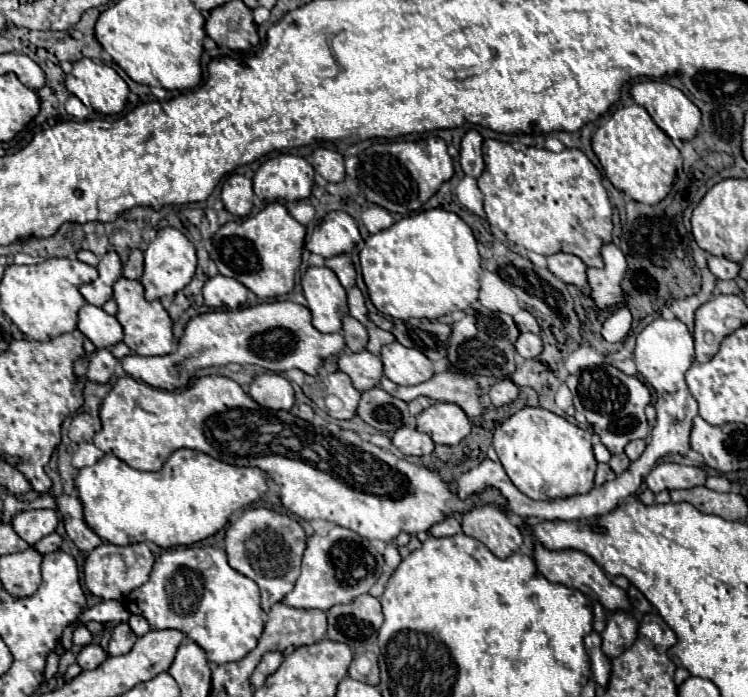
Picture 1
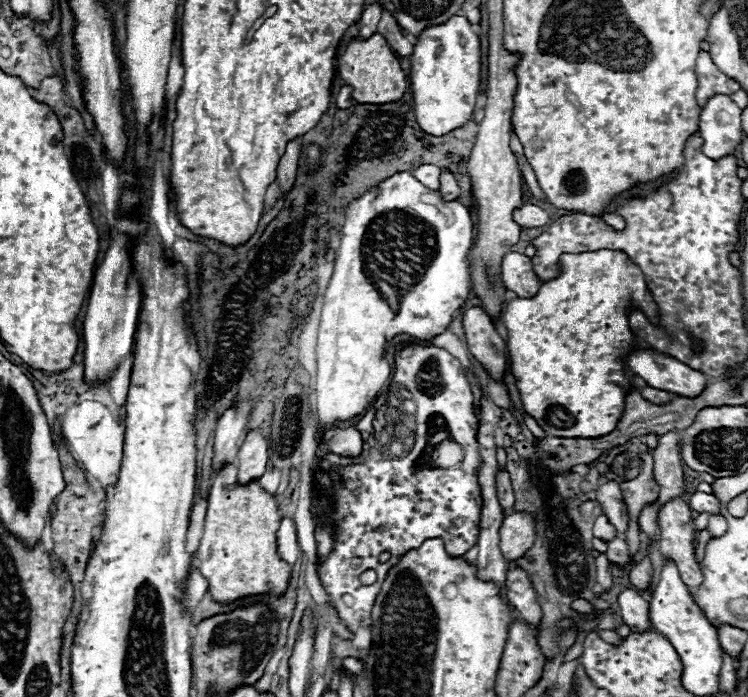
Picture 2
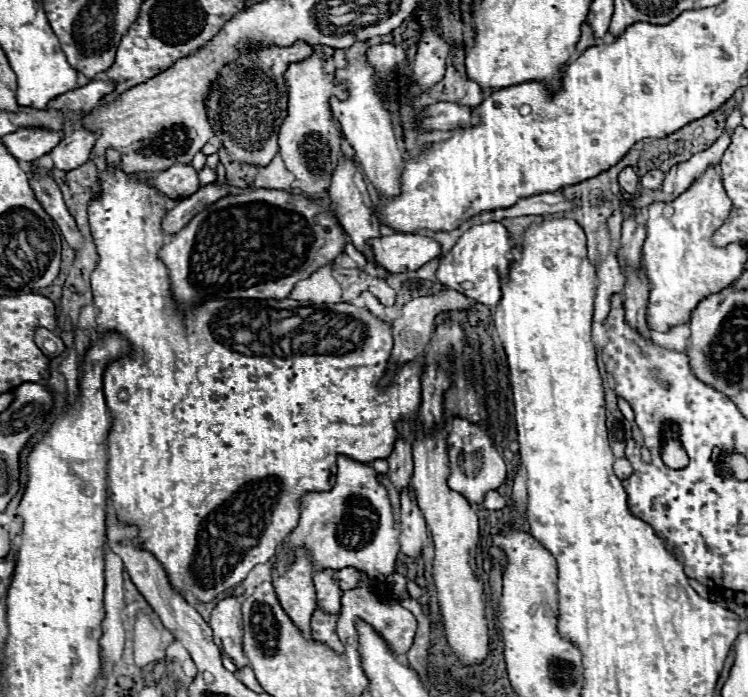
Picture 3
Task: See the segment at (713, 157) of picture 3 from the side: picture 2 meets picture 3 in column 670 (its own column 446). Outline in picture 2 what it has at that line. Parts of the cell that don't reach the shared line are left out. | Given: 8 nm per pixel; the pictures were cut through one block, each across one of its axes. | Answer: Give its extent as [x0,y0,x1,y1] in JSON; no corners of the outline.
[438,168,460,200]

